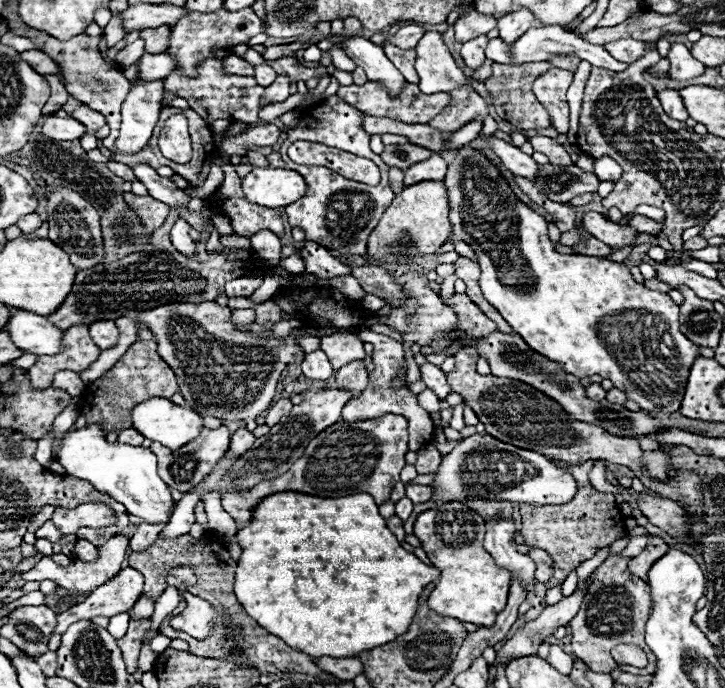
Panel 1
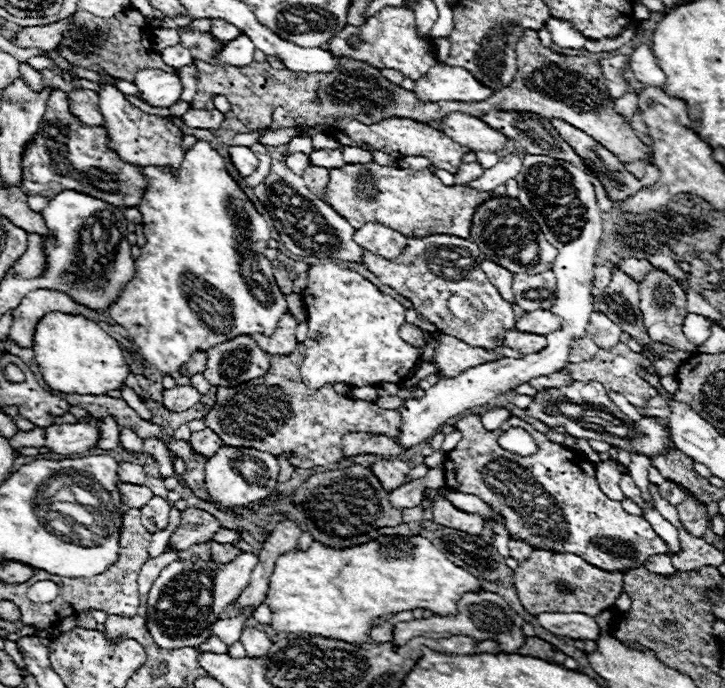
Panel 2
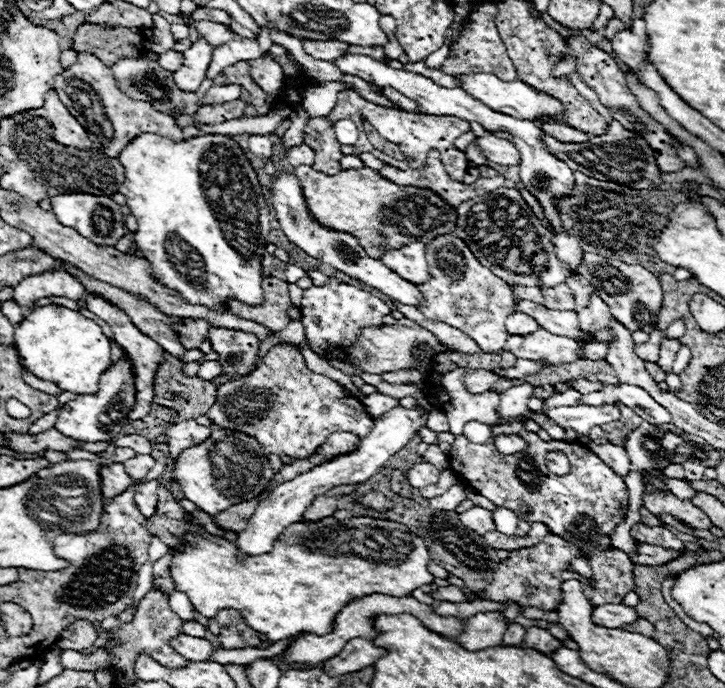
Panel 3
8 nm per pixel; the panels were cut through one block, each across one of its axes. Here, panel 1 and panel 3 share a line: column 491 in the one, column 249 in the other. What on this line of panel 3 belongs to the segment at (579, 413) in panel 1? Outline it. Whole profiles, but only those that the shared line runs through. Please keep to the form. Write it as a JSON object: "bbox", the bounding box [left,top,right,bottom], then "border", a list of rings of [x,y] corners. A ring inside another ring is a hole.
{"bbox":[208,326,258,376],"border":[[[210,326],[208,340],[212,348],[220,354],[220,364],[224,366],[224,372],[238,372],[240,376],[248,374],[258,354],[258,338],[254,338],[252,334],[242,334],[242,330]]]}

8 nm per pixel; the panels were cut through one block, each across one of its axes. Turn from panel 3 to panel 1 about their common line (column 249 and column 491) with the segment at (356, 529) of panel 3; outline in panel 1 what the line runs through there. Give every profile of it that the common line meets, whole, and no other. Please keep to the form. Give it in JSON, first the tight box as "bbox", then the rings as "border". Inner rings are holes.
{"bbox":[414,502,510,626],"border":[[[452,502],[452,510],[448,512],[434,508],[418,514],[414,536],[420,538],[430,562],[440,570],[438,584],[428,596],[428,606],[436,614],[472,622],[476,626],[492,626],[496,614],[504,608],[510,574],[504,568],[498,568],[494,558],[484,550],[484,530],[484,518],[460,502]]]}

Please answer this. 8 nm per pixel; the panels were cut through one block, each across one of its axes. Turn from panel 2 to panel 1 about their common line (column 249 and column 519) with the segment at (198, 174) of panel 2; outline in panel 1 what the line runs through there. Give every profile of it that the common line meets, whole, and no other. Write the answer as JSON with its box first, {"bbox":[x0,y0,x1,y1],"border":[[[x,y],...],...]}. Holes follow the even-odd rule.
{"bbox":[444,144,700,412],"border":[[[470,144],[458,148],[450,158],[444,186],[448,192],[452,234],[470,244],[476,252],[484,298],[532,350],[562,364],[566,372],[576,374],[578,378],[600,374],[602,378],[612,380],[618,390],[624,390],[628,398],[638,402],[646,412],[680,410],[688,370],[700,352],[696,350],[696,344],[680,334],[678,304],[674,304],[668,294],[648,290],[644,284],[638,284],[626,264],[596,256],[556,252],[548,238],[548,222],[544,216],[518,200],[498,166]]]}

